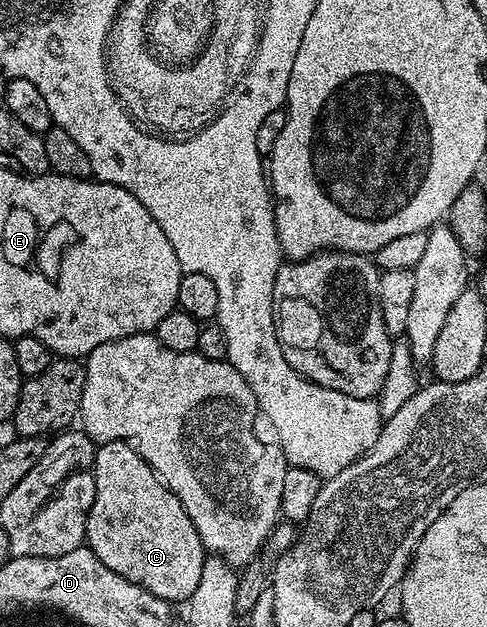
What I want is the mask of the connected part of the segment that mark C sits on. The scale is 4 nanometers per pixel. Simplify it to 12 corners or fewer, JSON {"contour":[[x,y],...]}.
{"contour":[[128,443],[94,452],[85,542],[104,566],[186,601],[196,525]]}

